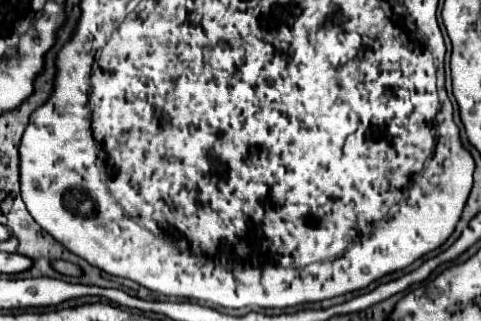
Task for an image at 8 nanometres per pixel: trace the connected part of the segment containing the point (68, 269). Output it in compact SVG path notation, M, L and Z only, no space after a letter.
M54 261L54 263L50 263L58 273L62 273L62 275L80 275L80 267L78 265L74 265L74 263L70 263L70 261Z

